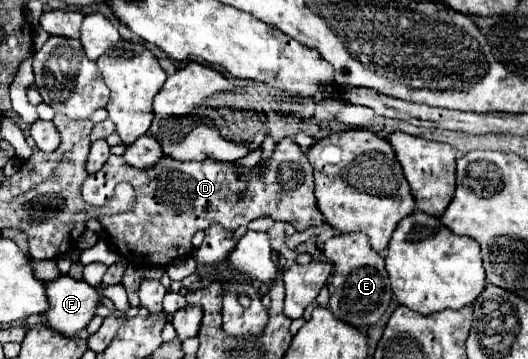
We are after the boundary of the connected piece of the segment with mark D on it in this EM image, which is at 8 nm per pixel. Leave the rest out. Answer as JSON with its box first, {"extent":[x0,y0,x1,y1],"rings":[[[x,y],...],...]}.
{"extent":[81,137,323,267],"rings":[[[289,137],[281,139],[275,145],[273,157],[269,161],[265,161],[263,165],[249,167],[249,169],[239,167],[237,163],[223,163],[223,161],[201,161],[201,163],[173,161],[173,157],[165,157],[165,155],[161,157],[161,161],[157,161],[155,167],[133,169],[131,165],[123,161],[123,157],[109,155],[103,169],[85,179],[83,189],[81,189],[85,203],[105,205],[105,197],[111,199],[115,187],[123,181],[133,185],[137,193],[135,205],[125,213],[101,217],[99,221],[107,237],[111,239],[113,247],[119,251],[119,255],[125,257],[133,265],[145,263],[145,265],[165,267],[171,261],[189,257],[193,253],[193,243],[191,243],[193,235],[199,229],[207,229],[215,223],[229,231],[235,231],[241,225],[249,225],[253,219],[259,219],[259,217],[271,217],[273,221],[285,221],[285,223],[301,225],[301,227],[323,225],[323,215],[317,209],[315,195],[313,195],[313,167],[309,165],[305,151]]]}

